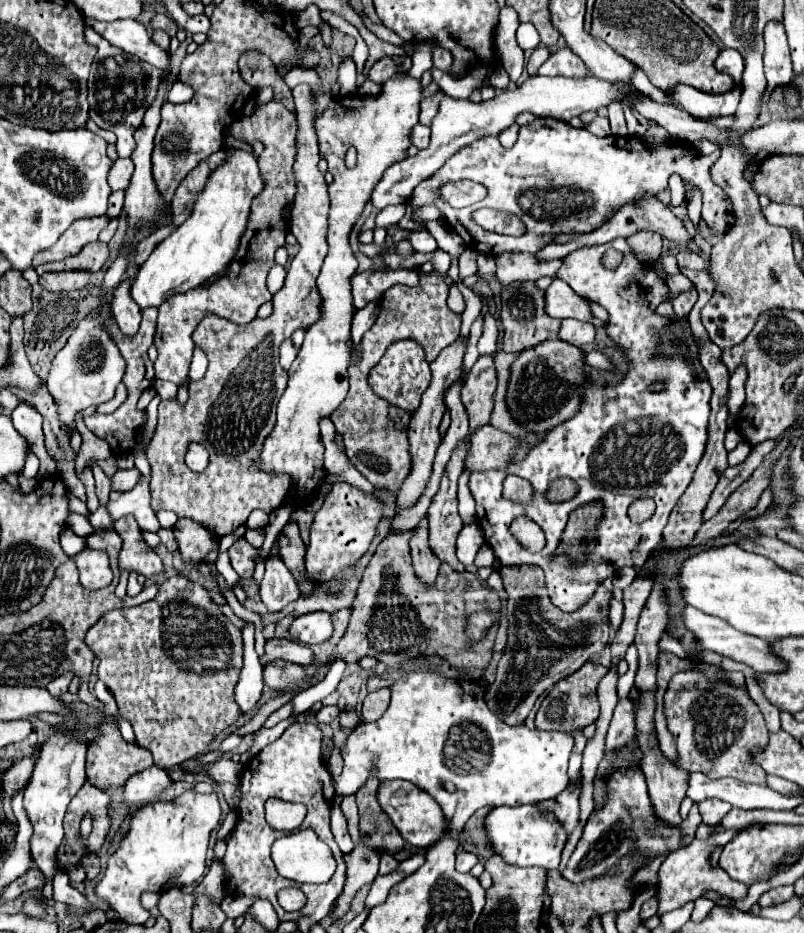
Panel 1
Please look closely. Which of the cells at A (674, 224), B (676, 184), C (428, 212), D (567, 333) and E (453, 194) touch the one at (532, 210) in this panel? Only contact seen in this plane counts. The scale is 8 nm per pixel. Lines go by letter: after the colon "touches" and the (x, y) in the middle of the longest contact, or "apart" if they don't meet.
A: touches (617, 212)
B: touches (678, 176)
C: touches (429, 204)
D: apart
E: touches (458, 181)

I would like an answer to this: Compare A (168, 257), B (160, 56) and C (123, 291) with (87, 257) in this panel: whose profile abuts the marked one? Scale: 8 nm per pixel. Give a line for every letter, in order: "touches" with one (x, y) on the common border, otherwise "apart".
A: apart
B: apart
C: apart

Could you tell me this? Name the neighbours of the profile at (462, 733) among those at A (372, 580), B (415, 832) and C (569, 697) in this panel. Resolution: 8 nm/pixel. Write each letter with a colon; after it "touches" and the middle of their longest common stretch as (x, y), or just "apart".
A: touches (471, 678)
B: touches (428, 794)
C: touches (559, 731)

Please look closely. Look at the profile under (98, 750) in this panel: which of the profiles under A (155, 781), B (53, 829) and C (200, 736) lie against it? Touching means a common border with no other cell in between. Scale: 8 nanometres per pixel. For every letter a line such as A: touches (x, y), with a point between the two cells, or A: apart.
A: touches (137, 772)
B: touches (85, 763)
C: touches (148, 750)

